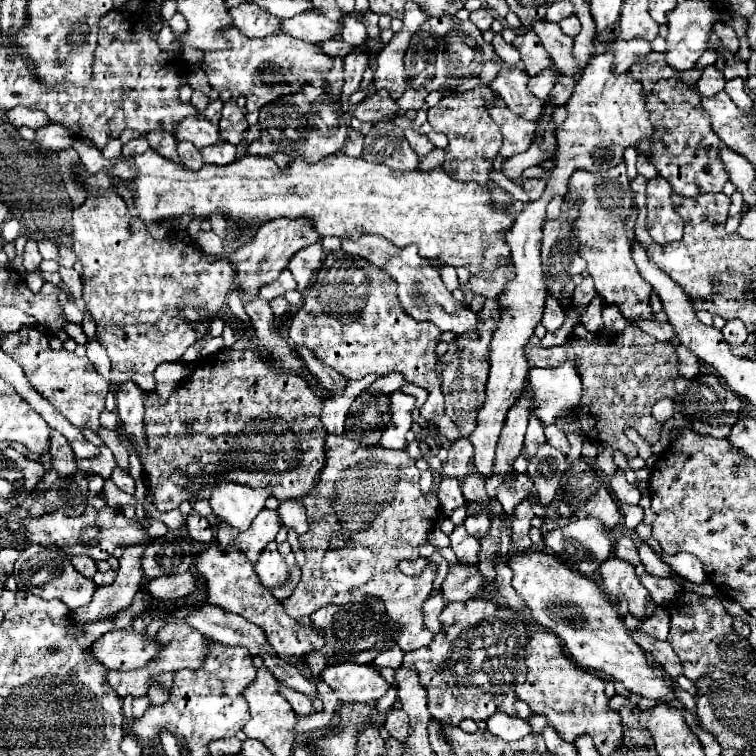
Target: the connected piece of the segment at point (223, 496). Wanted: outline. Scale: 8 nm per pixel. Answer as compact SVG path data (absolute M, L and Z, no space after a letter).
M222 480L218 488L212 490L210 504L216 516L222 516L230 526L238 530L250 528L256 514L264 508L270 492L262 488L248 488L242 484Z

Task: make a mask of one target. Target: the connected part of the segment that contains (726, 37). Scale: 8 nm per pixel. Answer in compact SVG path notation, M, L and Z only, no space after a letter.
M716 22L716 24L714 24L714 32L720 36L720 40L726 44L726 48L728 48L730 52L738 52L738 38L736 38L736 32L734 32L728 24Z

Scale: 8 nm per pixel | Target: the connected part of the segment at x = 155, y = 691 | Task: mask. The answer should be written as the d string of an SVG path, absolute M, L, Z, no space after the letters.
M152 684L150 690L148 690L148 696L150 696L152 704L164 704L168 700L168 694L170 692L164 686L160 686L160 684Z

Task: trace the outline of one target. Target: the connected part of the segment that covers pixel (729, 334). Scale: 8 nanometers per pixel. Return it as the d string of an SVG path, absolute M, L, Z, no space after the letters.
M730 320L730 322L726 322L726 326L722 328L722 334L724 334L724 338L726 338L728 344L740 346L740 344L746 342L748 330L746 330L746 326L744 326L742 320Z

